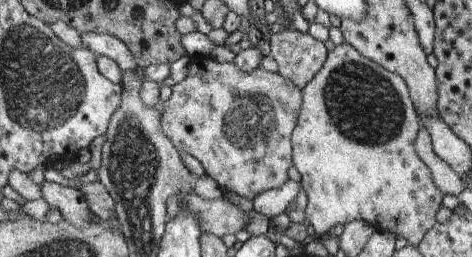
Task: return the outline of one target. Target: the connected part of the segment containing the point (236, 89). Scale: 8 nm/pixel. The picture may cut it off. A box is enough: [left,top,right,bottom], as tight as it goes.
[162,56,301,201]

